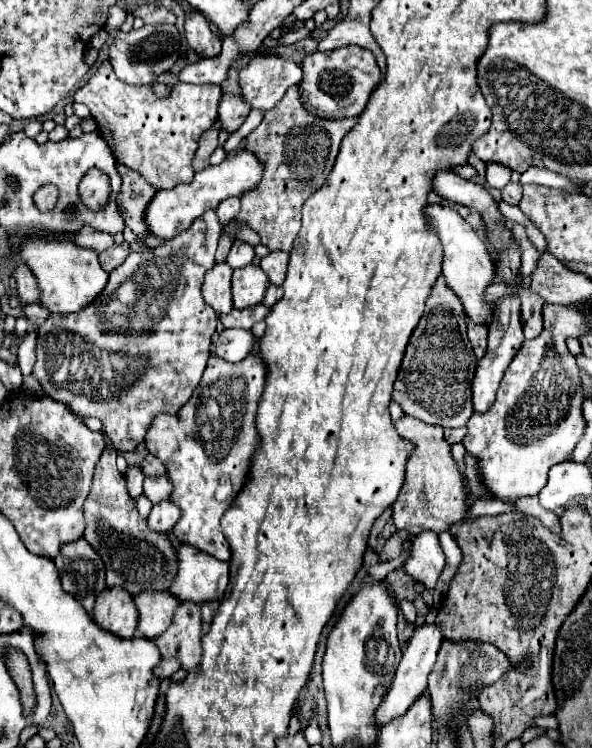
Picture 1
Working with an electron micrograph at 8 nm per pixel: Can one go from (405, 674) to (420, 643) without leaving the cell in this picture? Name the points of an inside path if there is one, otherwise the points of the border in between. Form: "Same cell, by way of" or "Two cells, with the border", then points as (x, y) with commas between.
Same cell, by way of (409, 676)

